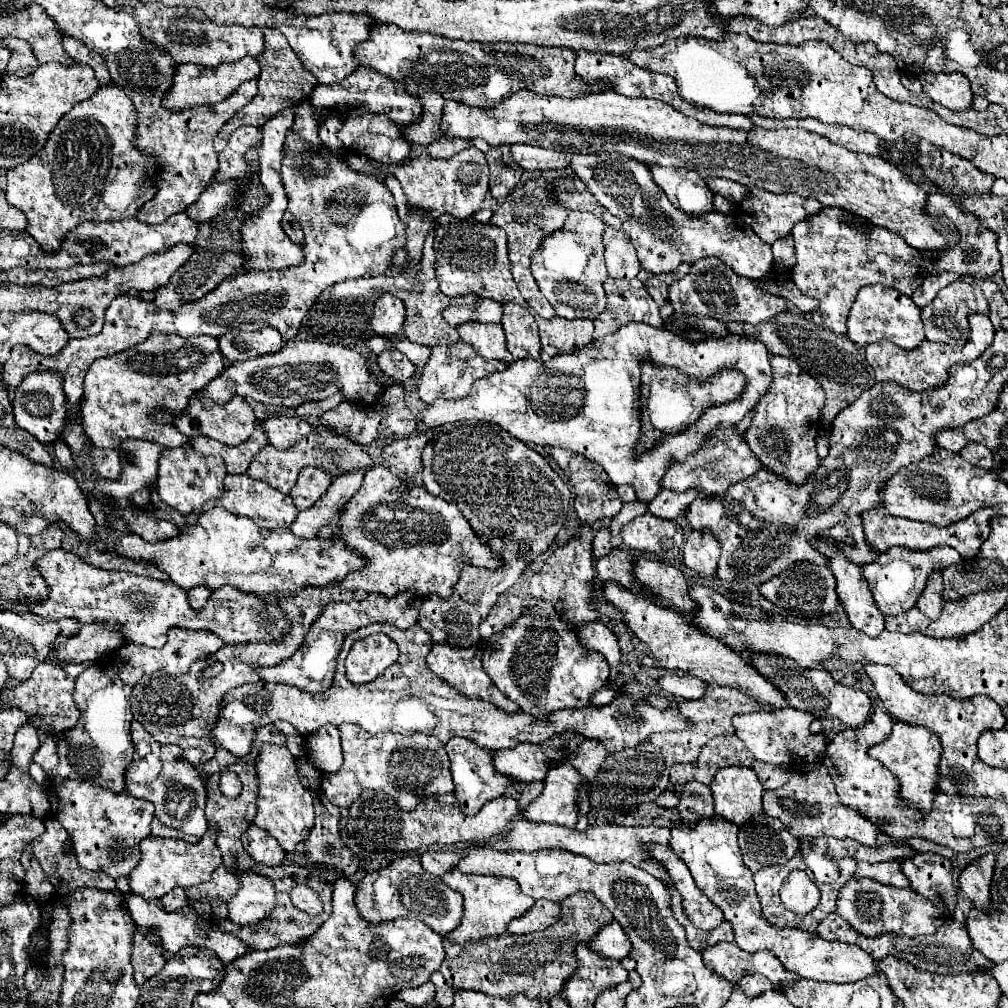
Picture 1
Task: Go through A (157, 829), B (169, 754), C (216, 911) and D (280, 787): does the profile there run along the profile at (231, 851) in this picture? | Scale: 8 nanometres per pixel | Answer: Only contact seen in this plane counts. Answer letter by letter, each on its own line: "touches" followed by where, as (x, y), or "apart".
A: apart
B: touches (205, 803)
C: touches (228, 867)
D: touches (256, 792)

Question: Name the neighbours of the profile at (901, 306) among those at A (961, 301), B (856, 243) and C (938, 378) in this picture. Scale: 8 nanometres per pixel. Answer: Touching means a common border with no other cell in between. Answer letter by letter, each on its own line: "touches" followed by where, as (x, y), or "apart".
A: touches (923, 324)
B: touches (865, 286)
C: touches (896, 344)

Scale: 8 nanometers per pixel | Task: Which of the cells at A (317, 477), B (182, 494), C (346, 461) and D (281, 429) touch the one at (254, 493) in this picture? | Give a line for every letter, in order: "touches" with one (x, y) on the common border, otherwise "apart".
A: touches (294, 502)
B: touches (223, 489)
C: touches (268, 484)
D: apart

